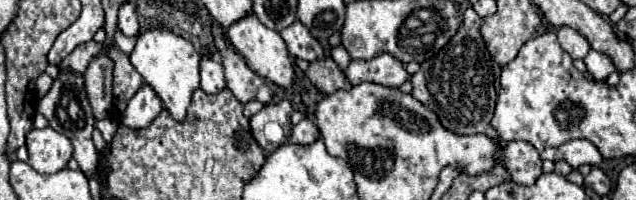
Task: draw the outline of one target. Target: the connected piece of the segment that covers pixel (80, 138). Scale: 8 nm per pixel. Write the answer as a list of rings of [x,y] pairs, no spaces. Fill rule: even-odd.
[[[59,70],[57,78],[51,84],[51,90],[41,98],[41,102],[37,106],[37,112],[41,112],[49,120],[49,126],[53,130],[65,134],[73,142],[73,158],[79,162],[79,168],[87,176],[91,176],[95,172],[99,154],[97,154],[97,150],[95,150],[95,146],[91,142],[91,132],[95,128],[95,116],[93,116],[93,110],[91,110],[87,92],[85,92],[85,78],[83,78],[83,74],[61,72]]]

